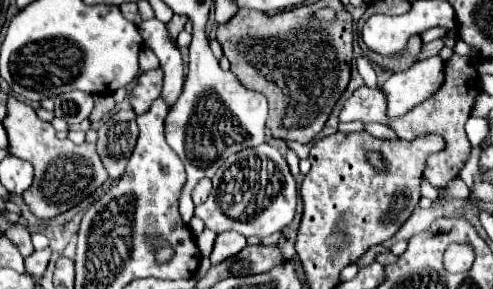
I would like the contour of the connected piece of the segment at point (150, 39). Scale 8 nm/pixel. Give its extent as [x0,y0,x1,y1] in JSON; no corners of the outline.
[139,18,183,106]

